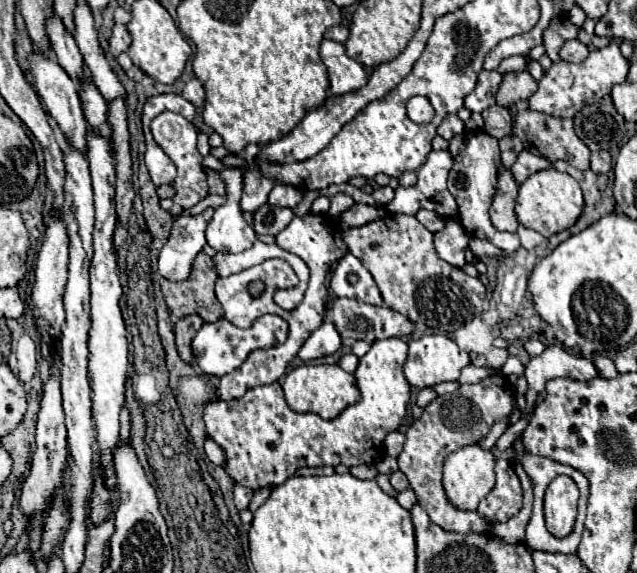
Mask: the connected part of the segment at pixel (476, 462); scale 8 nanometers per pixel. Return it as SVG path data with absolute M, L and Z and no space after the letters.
M477 444L465 446L445 458L443 464L443 488L447 500L459 510L475 510L477 504L491 492L495 484L495 458L489 450L481 450Z

